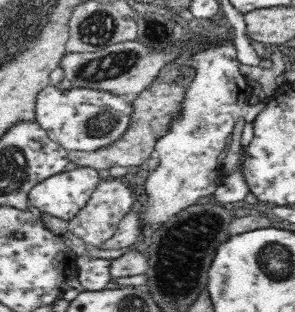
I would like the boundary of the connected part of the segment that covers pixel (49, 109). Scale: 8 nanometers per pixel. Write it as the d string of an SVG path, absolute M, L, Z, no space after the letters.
M50 85L39 92L35 120L47 130L48 136L68 151L95 151L119 141L134 114L133 97L112 94L95 87L72 87L60 90Z

